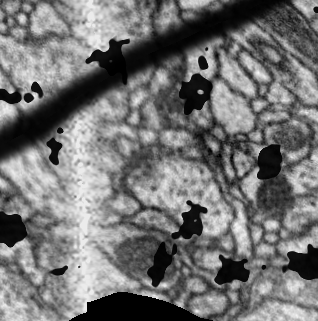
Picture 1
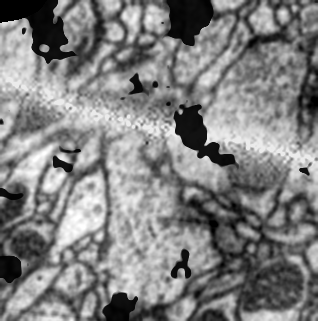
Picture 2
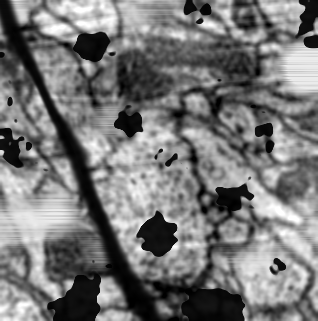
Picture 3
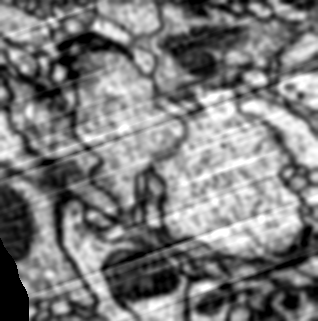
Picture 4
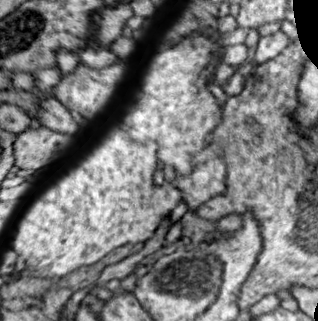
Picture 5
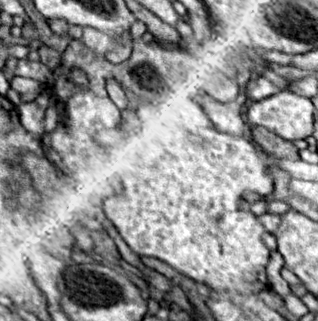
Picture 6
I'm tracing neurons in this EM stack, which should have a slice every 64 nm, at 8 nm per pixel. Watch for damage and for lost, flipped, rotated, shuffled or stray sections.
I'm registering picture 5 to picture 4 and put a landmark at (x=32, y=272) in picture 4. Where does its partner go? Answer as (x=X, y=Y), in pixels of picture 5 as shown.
(x=297, y=264)

